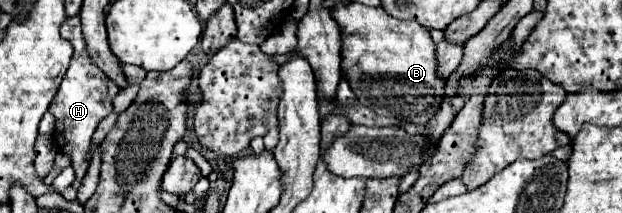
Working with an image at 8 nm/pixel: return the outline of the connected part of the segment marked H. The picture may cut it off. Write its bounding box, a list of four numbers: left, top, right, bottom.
[50,16,120,180]

